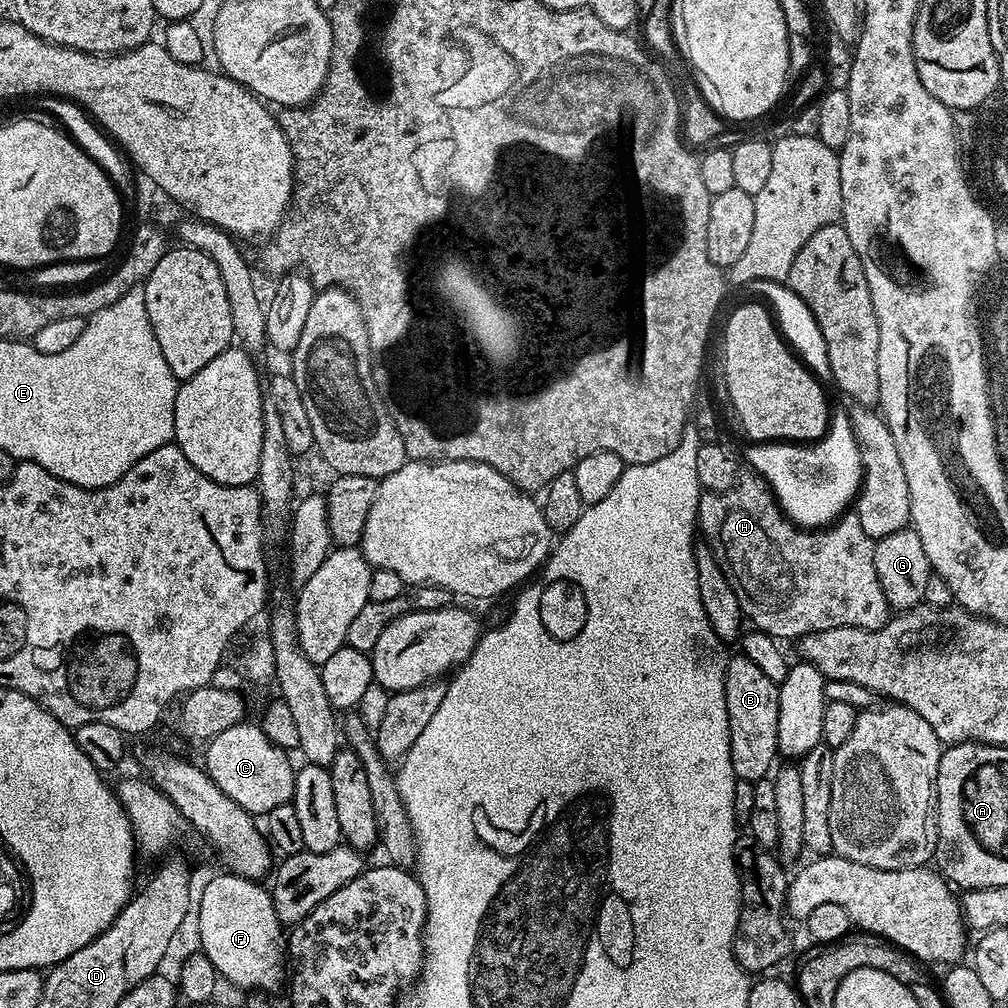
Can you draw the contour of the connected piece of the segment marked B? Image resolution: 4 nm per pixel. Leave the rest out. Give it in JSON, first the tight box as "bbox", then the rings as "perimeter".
{"bbox":[724,655,780,780],"perimeter":[[[746,655],[729,659],[724,672],[726,682],[726,714],[730,726],[730,754],[737,780],[763,780],[773,771],[778,760],[778,698],[780,685],[766,677]]]}

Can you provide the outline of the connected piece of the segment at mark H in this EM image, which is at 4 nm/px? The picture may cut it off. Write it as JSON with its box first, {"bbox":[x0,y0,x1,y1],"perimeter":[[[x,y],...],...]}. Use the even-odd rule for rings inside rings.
{"bbox":[696,474,890,641],"perimeter":[[[744,474],[737,479],[734,486],[725,492],[705,492],[700,493],[700,504],[696,508],[696,518],[699,531],[709,548],[712,549],[714,558],[718,558],[718,566],[722,566],[722,574],[734,586],[734,594],[738,594],[741,613],[753,620],[755,627],[761,632],[779,638],[781,641],[792,640],[802,636],[808,636],[818,630],[830,630],[831,628],[865,628],[866,630],[878,630],[890,619],[890,609],[886,602],[886,594],[882,594],[882,586],[878,582],[878,570],[874,570],[874,538],[862,530],[862,522],[854,514],[845,514],[835,521],[831,526],[825,526],[819,530],[809,530],[801,528],[792,523],[780,505],[776,503],[771,488],[761,476],[755,474]]]}

